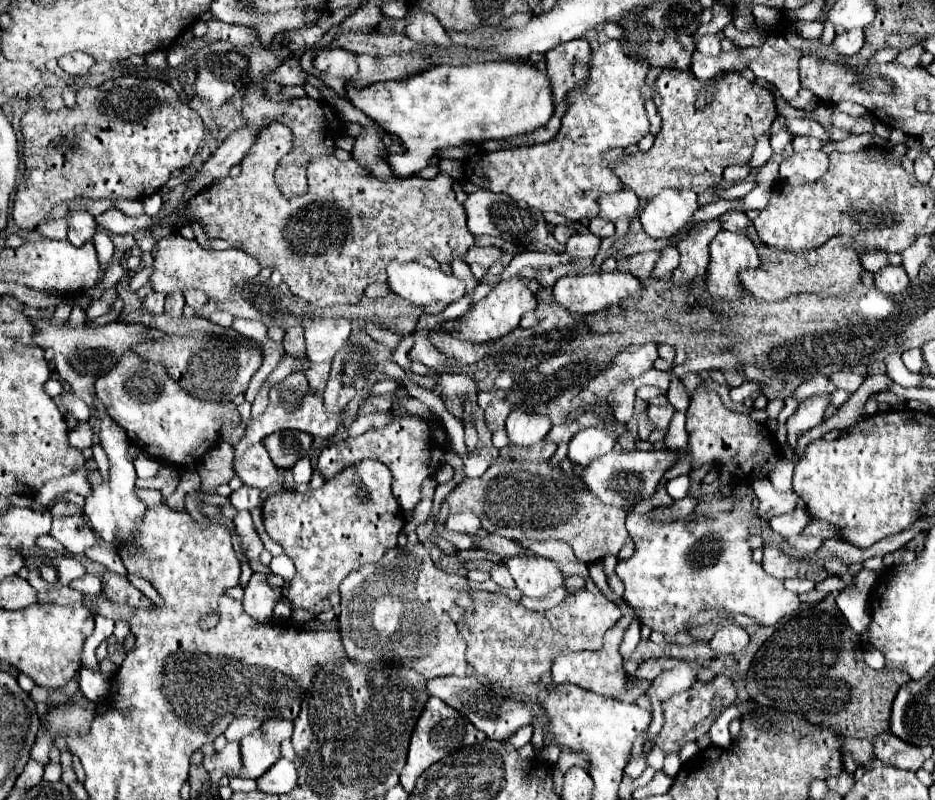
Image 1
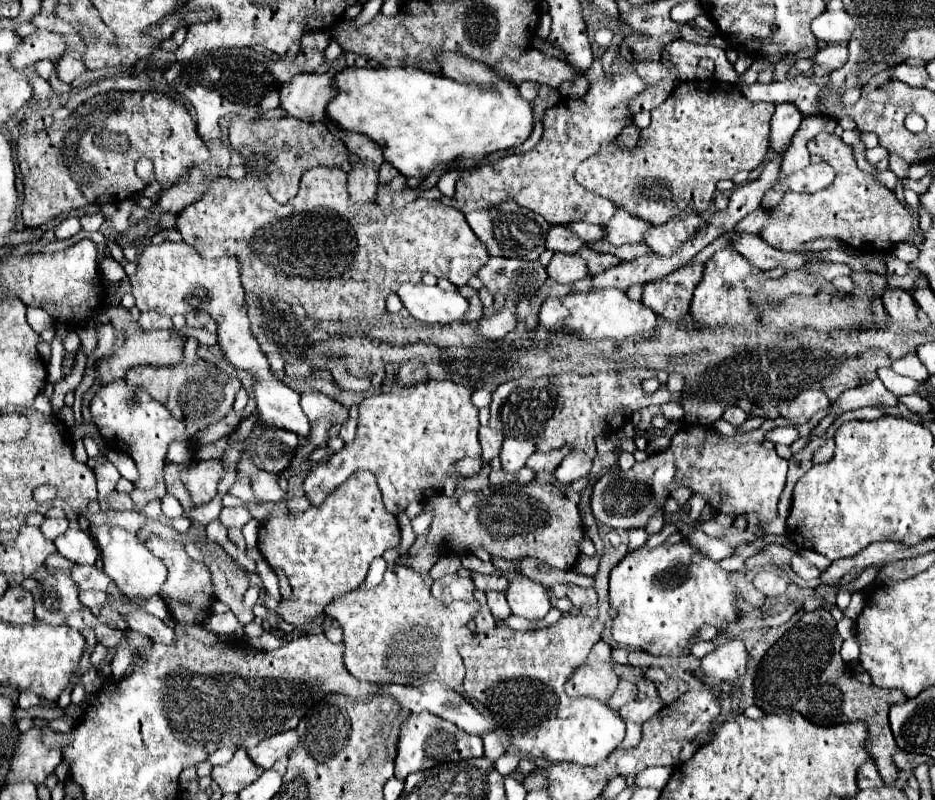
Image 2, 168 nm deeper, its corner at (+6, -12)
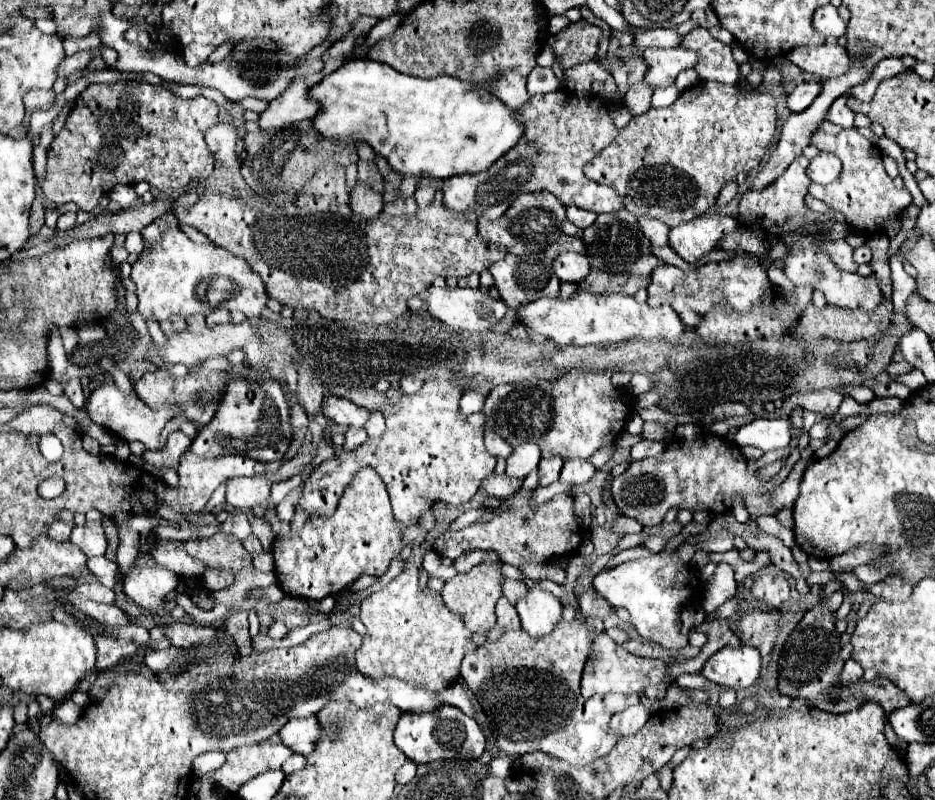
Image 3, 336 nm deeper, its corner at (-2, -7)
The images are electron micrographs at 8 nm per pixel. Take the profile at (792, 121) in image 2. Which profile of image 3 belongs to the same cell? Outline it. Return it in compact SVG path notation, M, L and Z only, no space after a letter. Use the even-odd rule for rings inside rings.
M803 82L803 84L797 84L793 88L793 92L787 96L787 108L789 112L797 114L797 112L803 112L805 108L811 106L811 102L817 98L821 90L821 84L819 82Z

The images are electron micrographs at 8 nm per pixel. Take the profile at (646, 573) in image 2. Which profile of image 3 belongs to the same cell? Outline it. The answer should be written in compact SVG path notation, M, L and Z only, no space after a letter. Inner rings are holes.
M677 550L669 554L649 554L611 570L603 570L593 578L593 588L615 608L627 608L631 624L645 640L657 642L669 650L681 650L689 644L681 632L681 612L689 602L695 602L695 590L699 586L699 574L687 572L687 564L679 558Z

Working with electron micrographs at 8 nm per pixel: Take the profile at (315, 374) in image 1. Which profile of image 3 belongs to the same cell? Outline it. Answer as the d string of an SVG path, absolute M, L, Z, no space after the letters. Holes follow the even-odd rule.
M335 396L325 398L323 414L325 414L325 418L333 420L335 424L355 426L355 428L361 428L369 418L369 410L355 406L351 400L335 398Z

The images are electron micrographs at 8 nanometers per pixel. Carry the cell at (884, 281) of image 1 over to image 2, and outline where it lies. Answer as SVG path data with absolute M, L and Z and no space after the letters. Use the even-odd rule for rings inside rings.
M885 289L883 305L893 321L913 321L917 317L917 303L909 291L903 289Z

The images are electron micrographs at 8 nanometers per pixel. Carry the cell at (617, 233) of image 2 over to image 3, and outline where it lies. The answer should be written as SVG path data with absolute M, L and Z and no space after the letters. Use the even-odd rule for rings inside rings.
M637 218L637 220L639 220L641 232L651 240L653 246L665 246L667 244L669 226L665 226L659 220L653 220L653 218Z

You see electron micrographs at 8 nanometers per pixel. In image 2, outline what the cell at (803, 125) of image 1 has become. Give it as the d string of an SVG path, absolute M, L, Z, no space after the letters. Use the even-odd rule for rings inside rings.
M819 133L807 143L809 151L819 155L835 169L835 181L817 193L787 193L777 205L781 217L771 215L759 237L781 251L805 251L799 245L813 241L811 237L835 237L847 247L859 251L861 241L877 251L887 251L895 243L913 241L915 219L905 205L901 205L893 191L881 185L873 175L861 171L855 163L853 149L831 133Z

